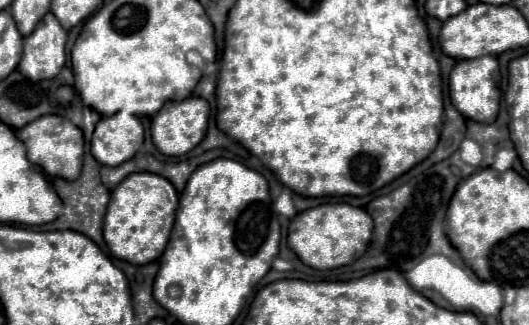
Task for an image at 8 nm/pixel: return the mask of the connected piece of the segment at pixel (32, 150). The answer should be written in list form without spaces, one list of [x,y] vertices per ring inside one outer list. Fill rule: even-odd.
[[[43,116],[37,118],[35,122],[29,122],[21,130],[17,130],[19,140],[27,146],[27,158],[31,162],[39,164],[49,176],[65,178],[65,180],[75,180],[81,174],[83,166],[83,132],[73,126],[69,120],[61,116]]]

